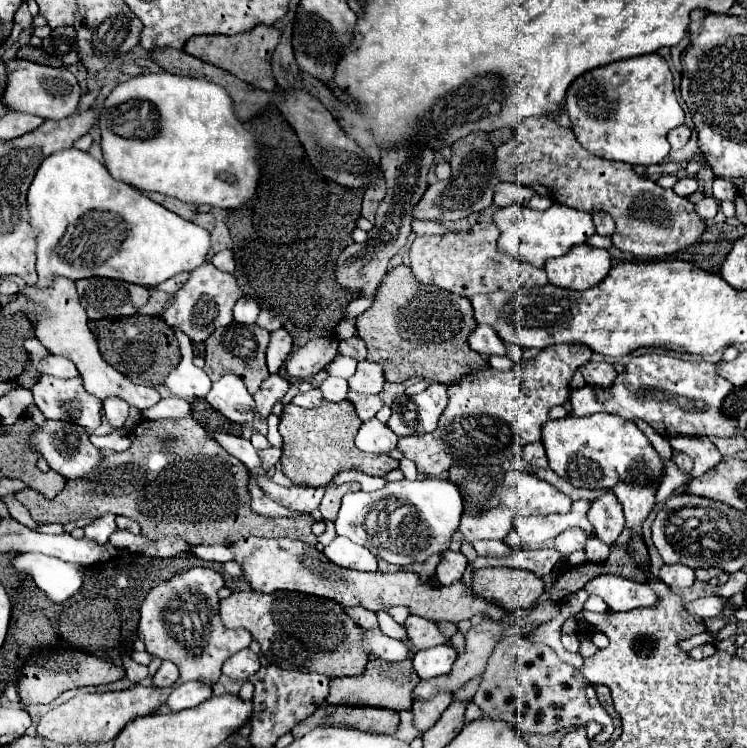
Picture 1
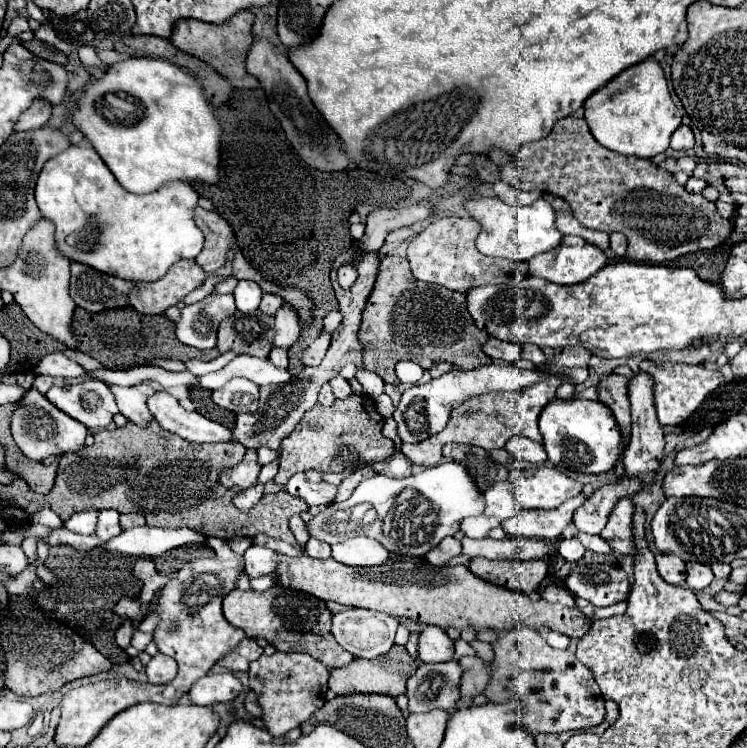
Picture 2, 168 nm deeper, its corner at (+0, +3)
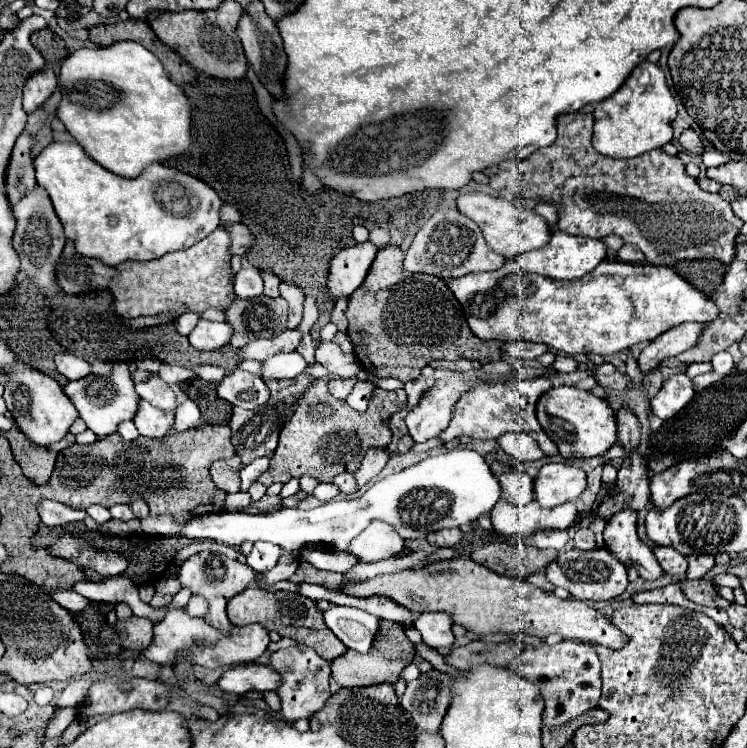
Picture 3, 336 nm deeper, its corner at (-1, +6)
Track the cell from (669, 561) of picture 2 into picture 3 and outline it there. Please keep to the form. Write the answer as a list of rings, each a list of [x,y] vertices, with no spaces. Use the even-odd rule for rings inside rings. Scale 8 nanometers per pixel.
[[[656,546],[654,554],[656,554],[656,558],[666,574],[678,576],[678,578],[686,574],[686,568],[688,568],[686,558],[678,550],[674,550],[672,546]]]

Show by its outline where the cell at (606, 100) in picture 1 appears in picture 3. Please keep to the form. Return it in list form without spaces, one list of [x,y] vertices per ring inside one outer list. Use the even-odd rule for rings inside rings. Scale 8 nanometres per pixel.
[[[642,62],[640,66],[636,66],[632,70],[632,74],[628,76],[628,80],[620,86],[618,92],[614,92],[610,98],[602,100],[596,110],[594,110],[594,136],[592,136],[592,146],[604,154],[604,156],[610,156],[610,158],[636,158],[640,154],[646,154],[654,148],[662,148],[666,142],[672,142],[674,138],[674,132],[672,132],[672,126],[670,122],[674,120],[678,108],[676,108],[676,102],[668,90],[668,84],[666,84],[666,76],[664,72],[652,64],[652,62]]]

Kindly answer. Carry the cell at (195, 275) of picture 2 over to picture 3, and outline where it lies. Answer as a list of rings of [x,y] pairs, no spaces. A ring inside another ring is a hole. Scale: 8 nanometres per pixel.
[[[218,226],[210,236],[206,236],[204,240],[200,240],[198,244],[194,244],[192,248],[180,250],[180,252],[170,252],[158,260],[150,260],[150,262],[122,262],[120,266],[116,266],[116,276],[110,282],[110,294],[114,296],[114,304],[112,304],[112,312],[116,312],[122,318],[138,318],[138,316],[158,316],[158,314],[172,314],[174,318],[186,314],[186,312],[194,312],[194,314],[202,314],[208,308],[218,308],[218,310],[226,310],[236,294],[232,288],[234,282],[234,272],[230,266],[230,234],[224,226]]]

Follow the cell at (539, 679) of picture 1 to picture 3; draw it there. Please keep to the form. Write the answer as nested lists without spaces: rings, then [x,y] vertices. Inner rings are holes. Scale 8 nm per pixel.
[[[562,640],[556,646],[526,646],[526,650],[510,662],[510,668],[518,672],[520,676],[534,682],[542,698],[546,702],[542,722],[544,726],[562,726],[568,720],[580,716],[582,712],[588,712],[590,708],[598,706],[600,700],[600,660],[592,644],[586,642],[574,642],[574,640]]]

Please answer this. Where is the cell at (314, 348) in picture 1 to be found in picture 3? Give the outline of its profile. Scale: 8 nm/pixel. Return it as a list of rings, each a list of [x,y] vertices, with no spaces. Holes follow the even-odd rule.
[[[320,342],[316,350],[316,362],[320,362],[328,372],[342,378],[358,378],[358,372],[362,370],[354,354],[342,352],[334,342]]]

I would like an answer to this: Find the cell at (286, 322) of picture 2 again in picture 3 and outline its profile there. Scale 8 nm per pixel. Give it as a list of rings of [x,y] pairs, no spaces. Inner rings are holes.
[[[282,282],[280,284],[280,296],[286,298],[288,306],[290,306],[290,314],[288,314],[288,328],[298,328],[298,324],[302,322],[302,302],[304,302],[304,292],[292,284],[292,282]]]

